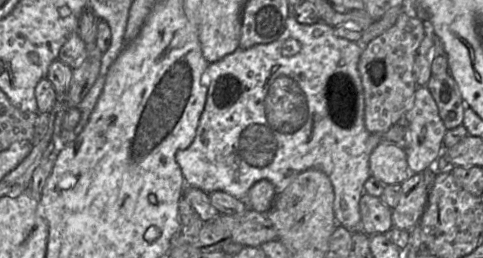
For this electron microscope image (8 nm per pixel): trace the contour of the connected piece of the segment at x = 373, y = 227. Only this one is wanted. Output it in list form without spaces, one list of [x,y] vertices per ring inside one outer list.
[[[363,192],[359,201],[361,230],[367,235],[385,234],[392,227],[392,209],[379,197]]]

